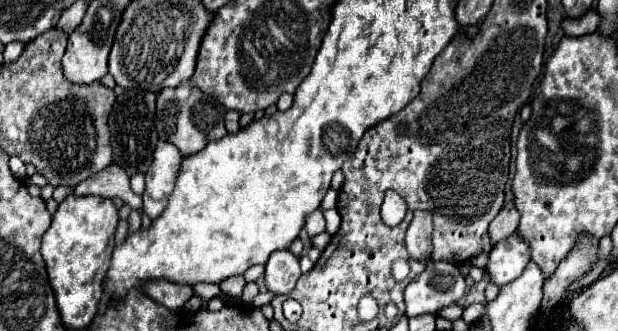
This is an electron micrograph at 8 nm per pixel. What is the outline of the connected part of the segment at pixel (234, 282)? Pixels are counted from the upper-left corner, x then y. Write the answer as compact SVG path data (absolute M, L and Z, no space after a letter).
M231 276L231 278L225 278L221 280L219 288L225 296L231 296L231 298L239 298L243 294L243 288L245 288L245 278L243 276Z

